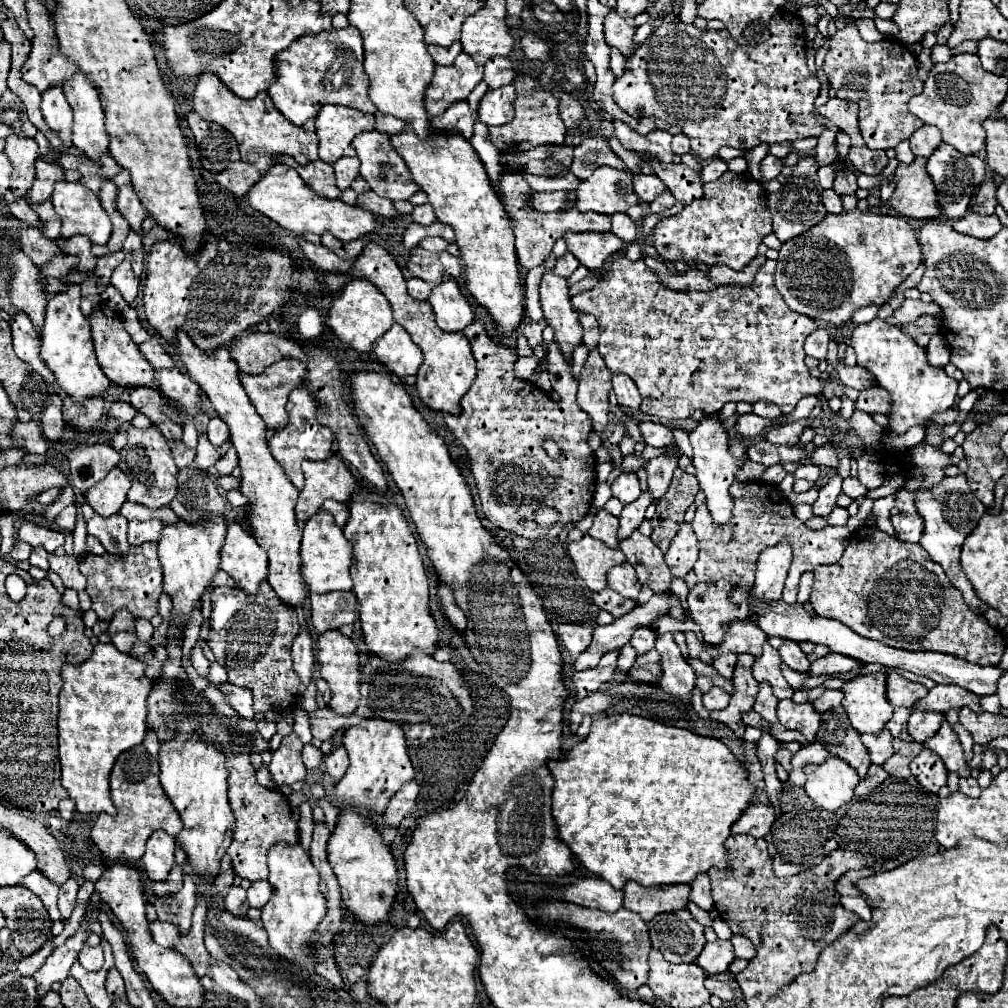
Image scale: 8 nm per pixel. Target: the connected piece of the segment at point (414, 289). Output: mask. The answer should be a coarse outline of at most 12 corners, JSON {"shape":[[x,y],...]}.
{"shape":[[418,277],[408,279],[408,293],[418,301],[428,299],[432,287]]}

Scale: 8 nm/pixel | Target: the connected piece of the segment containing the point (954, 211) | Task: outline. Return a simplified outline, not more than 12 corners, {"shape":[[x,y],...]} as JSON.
{"shape":[[942,143],[926,169],[946,219],[964,217],[986,175],[976,155]]}

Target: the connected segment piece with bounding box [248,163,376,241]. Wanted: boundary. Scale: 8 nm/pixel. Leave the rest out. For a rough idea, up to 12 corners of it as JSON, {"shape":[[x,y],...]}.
{"shape":[[280,163],[250,189],[256,211],[292,233],[354,241],[370,211],[320,197]]}

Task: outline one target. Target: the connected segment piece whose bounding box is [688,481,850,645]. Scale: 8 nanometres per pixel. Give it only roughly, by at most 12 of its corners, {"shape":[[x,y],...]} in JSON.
{"shape":[[734,481],[732,521],[698,505],[690,617],[708,645],[748,619],[760,551],[788,541],[804,573],[846,527],[808,529],[776,485]]}

